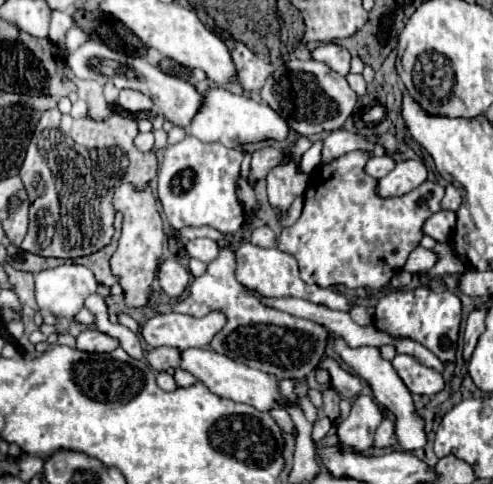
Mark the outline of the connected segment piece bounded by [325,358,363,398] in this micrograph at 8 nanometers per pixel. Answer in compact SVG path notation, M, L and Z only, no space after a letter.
M325 358L329 362L327 370L331 374L331 386L343 396L343 398L355 398L363 392L363 382L359 376L353 376L345 372L333 358Z

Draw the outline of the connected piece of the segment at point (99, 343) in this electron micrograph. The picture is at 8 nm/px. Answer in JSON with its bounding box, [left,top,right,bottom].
[77,328,119,352]

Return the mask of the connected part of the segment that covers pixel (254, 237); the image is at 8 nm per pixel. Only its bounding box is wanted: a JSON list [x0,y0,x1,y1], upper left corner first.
[251,226,275,248]

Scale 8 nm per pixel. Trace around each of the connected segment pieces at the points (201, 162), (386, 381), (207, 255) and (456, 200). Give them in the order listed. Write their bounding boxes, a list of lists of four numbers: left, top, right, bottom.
[[157,134,243,234],[333,336,427,450],[187,238,221,264],[441,184,461,210]]

